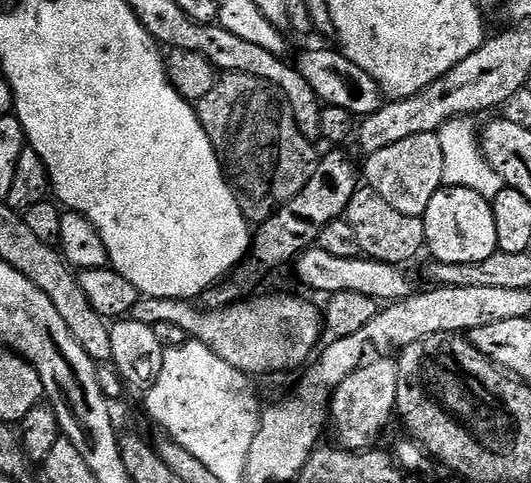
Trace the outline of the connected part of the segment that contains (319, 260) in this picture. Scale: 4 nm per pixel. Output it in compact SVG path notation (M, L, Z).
M317 247L307 249L296 262L298 277L310 289L329 295L340 291L360 291L360 295L368 295L379 303L403 301L415 292L416 286L410 282L405 268L389 265L383 261L371 261L363 255L356 259L339 259L337 255L328 255L328 251Z

